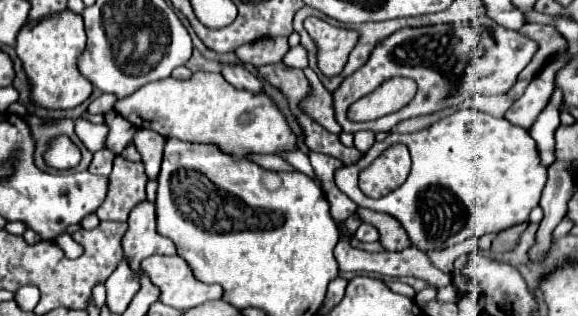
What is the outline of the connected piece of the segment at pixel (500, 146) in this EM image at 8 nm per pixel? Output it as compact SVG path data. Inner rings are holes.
M460 109L416 133L388 133L388 137L382 143L374 143L358 163L340 167L334 179L338 189L358 207L396 217L412 245L428 253L430 249L448 249L464 239L478 239L528 221L530 211L540 203L546 175L548 167L542 165L538 145L526 129L478 109ZM392 143L404 143L412 151L410 175L386 197L372 199L360 191L358 173Z

